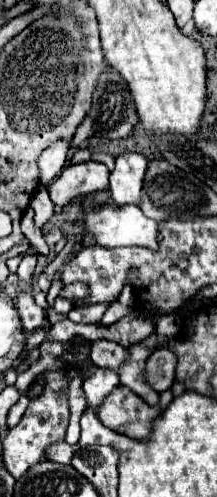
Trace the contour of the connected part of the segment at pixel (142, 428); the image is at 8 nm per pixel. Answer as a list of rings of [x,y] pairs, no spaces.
[[[116,386],[102,402],[98,416],[104,426],[126,434],[134,440],[146,440],[152,434],[152,422],[158,418],[166,406],[168,406],[168,396],[172,400],[170,390],[160,394],[158,406],[150,408],[140,396],[136,396],[130,388],[126,386]]]

